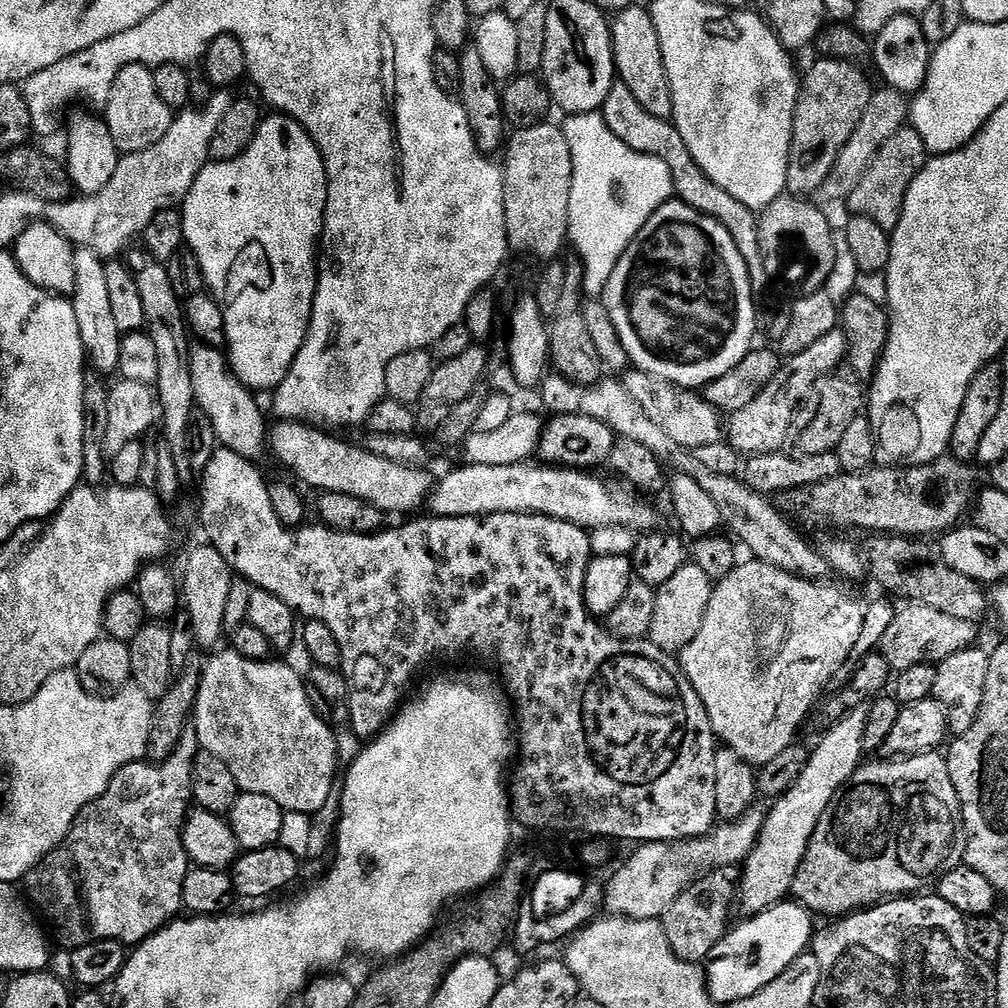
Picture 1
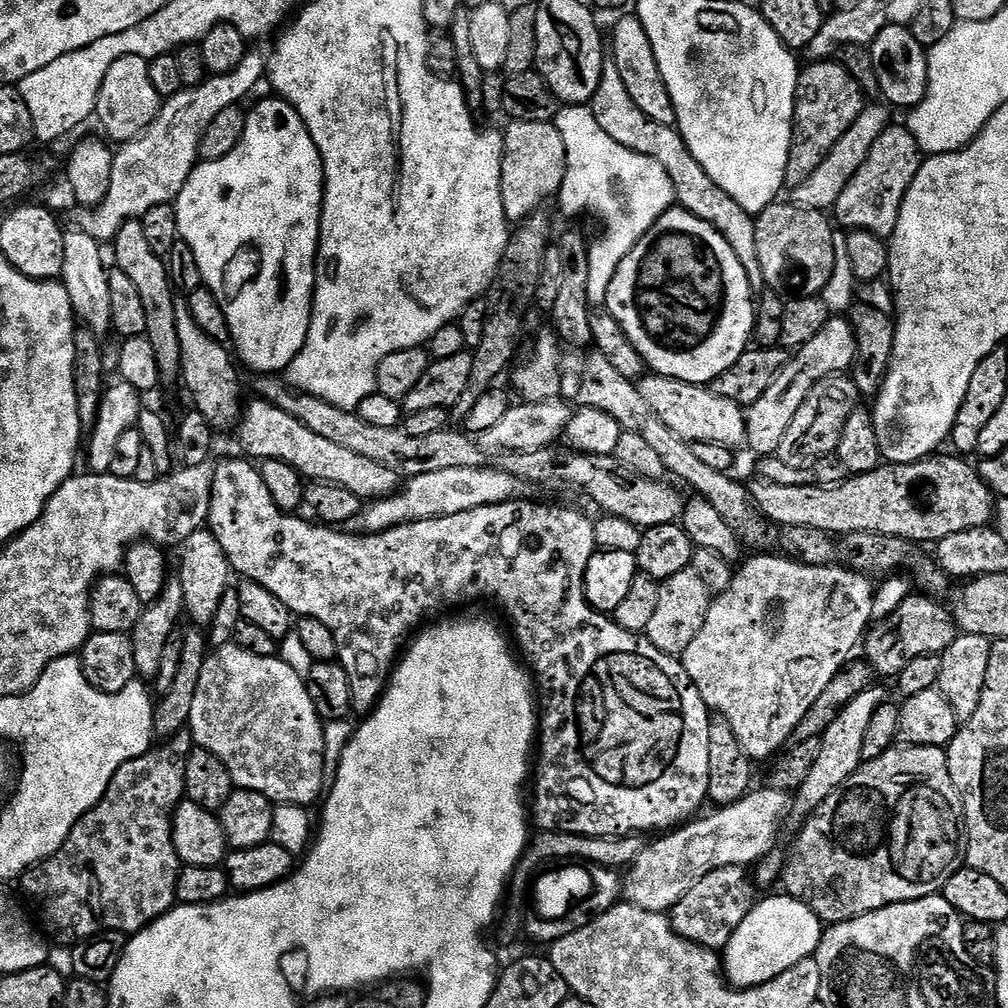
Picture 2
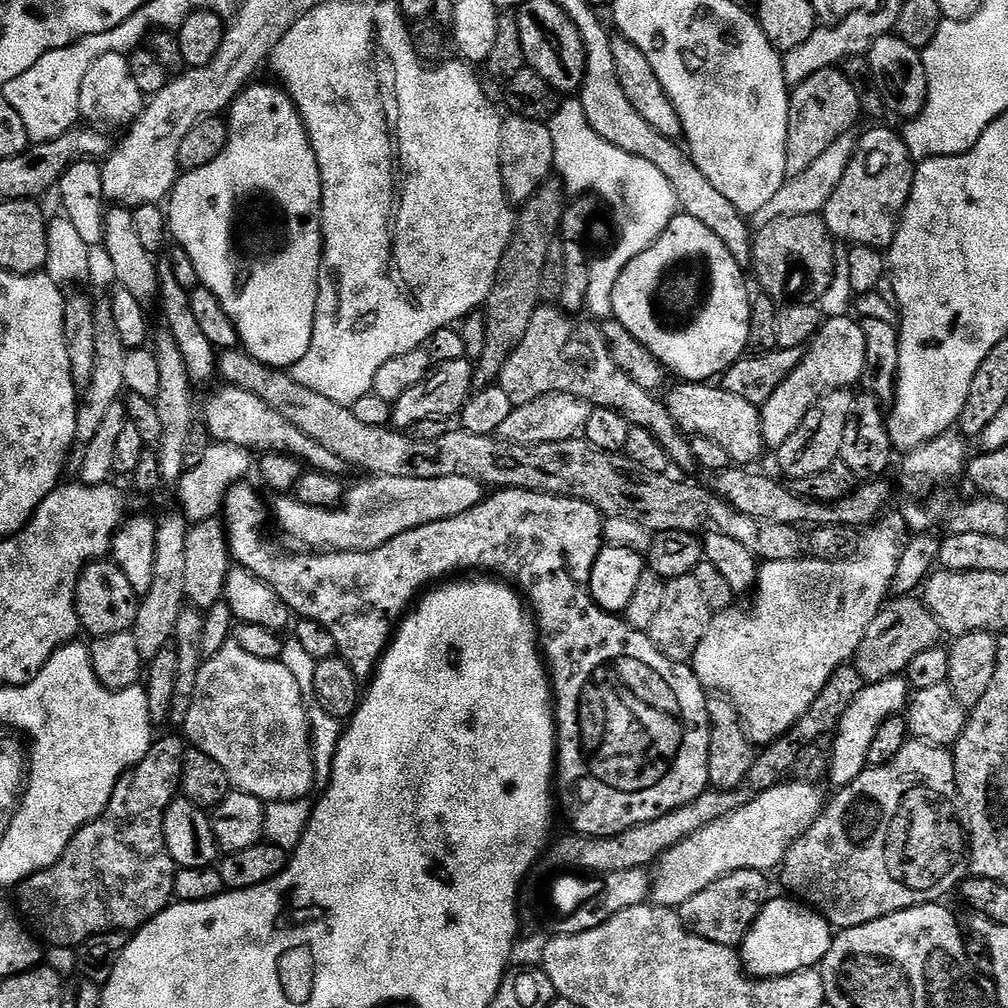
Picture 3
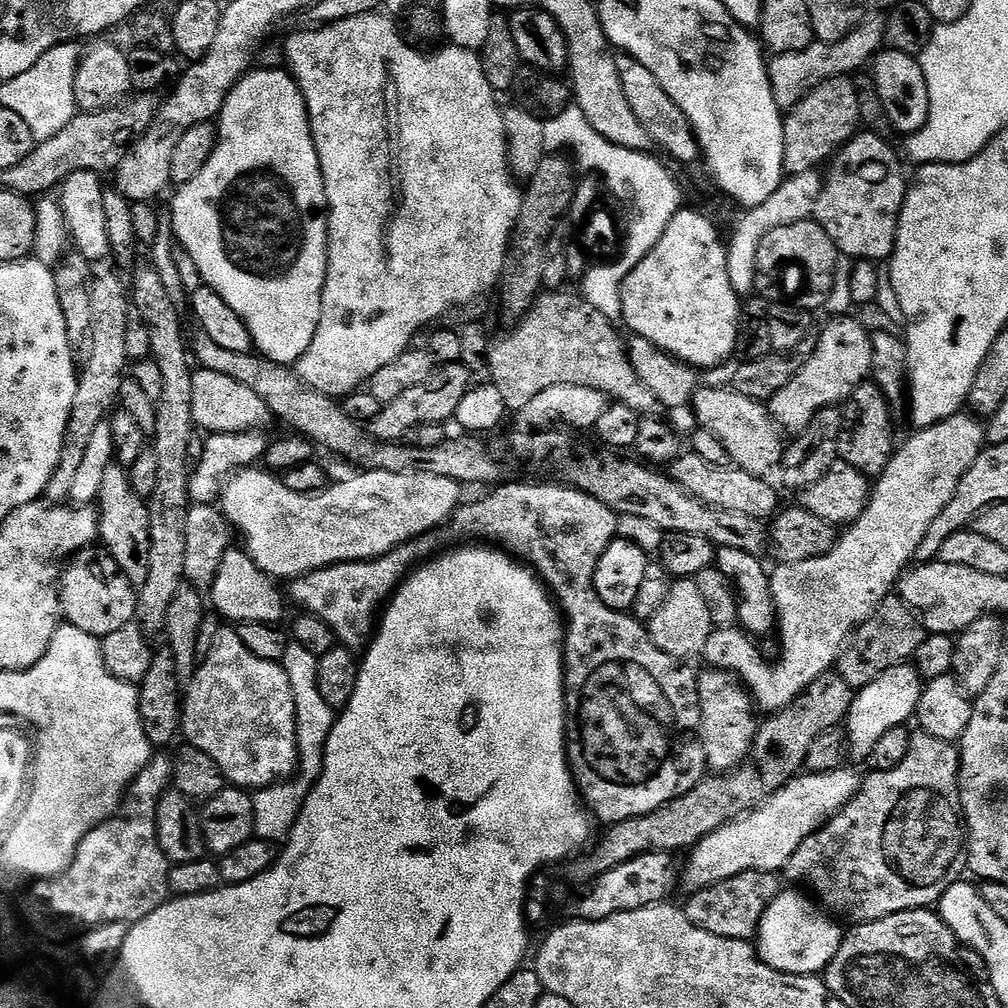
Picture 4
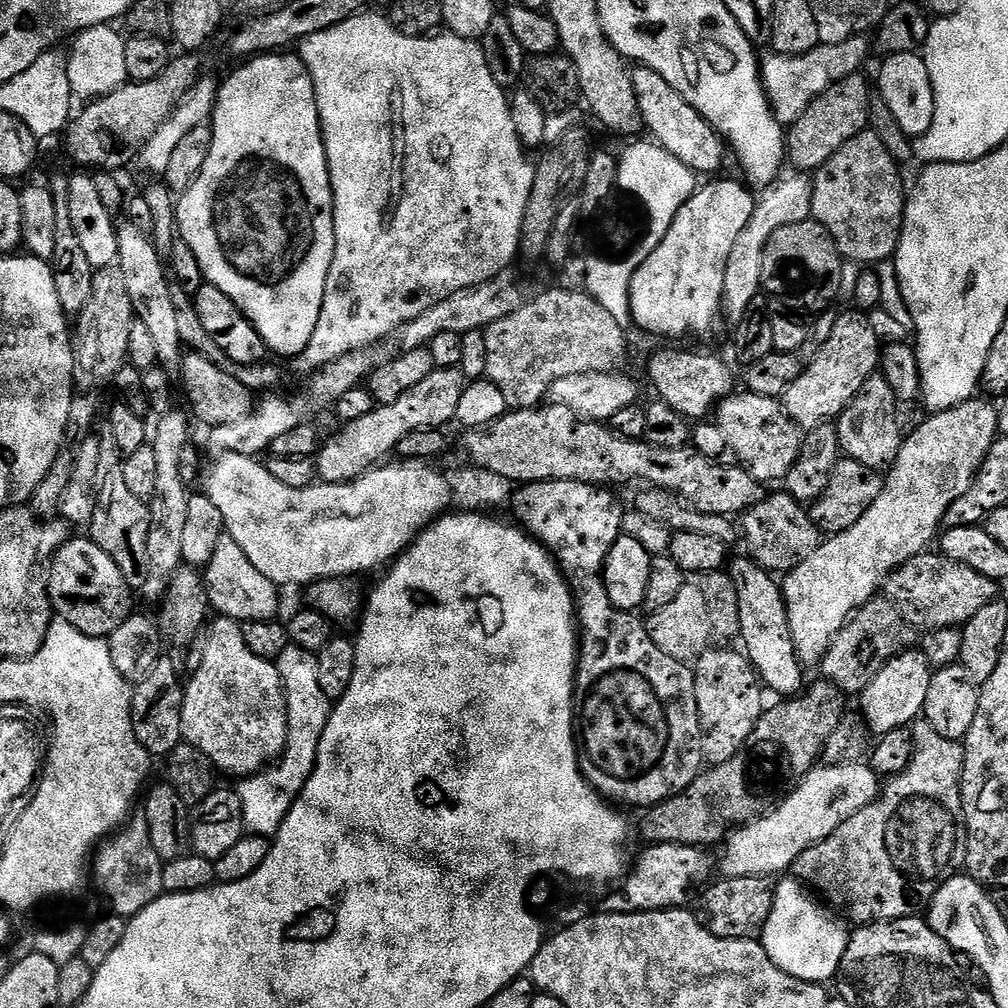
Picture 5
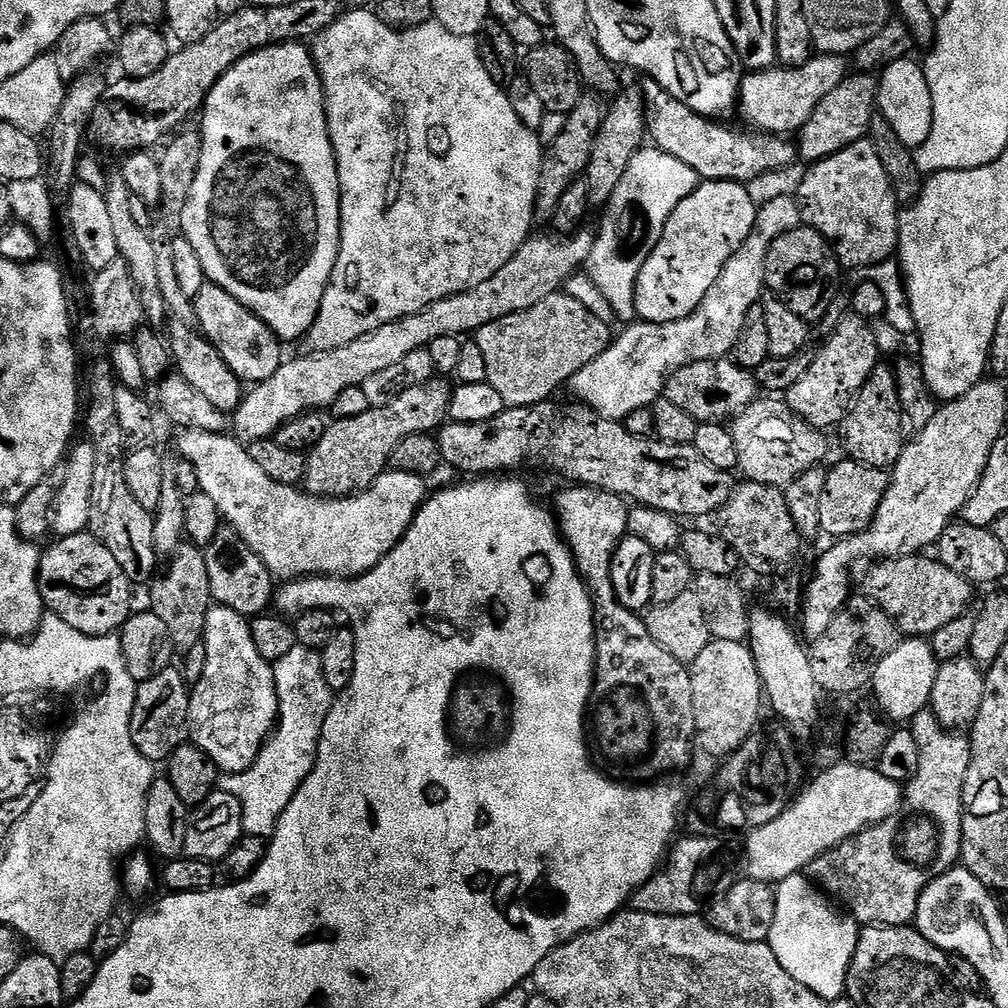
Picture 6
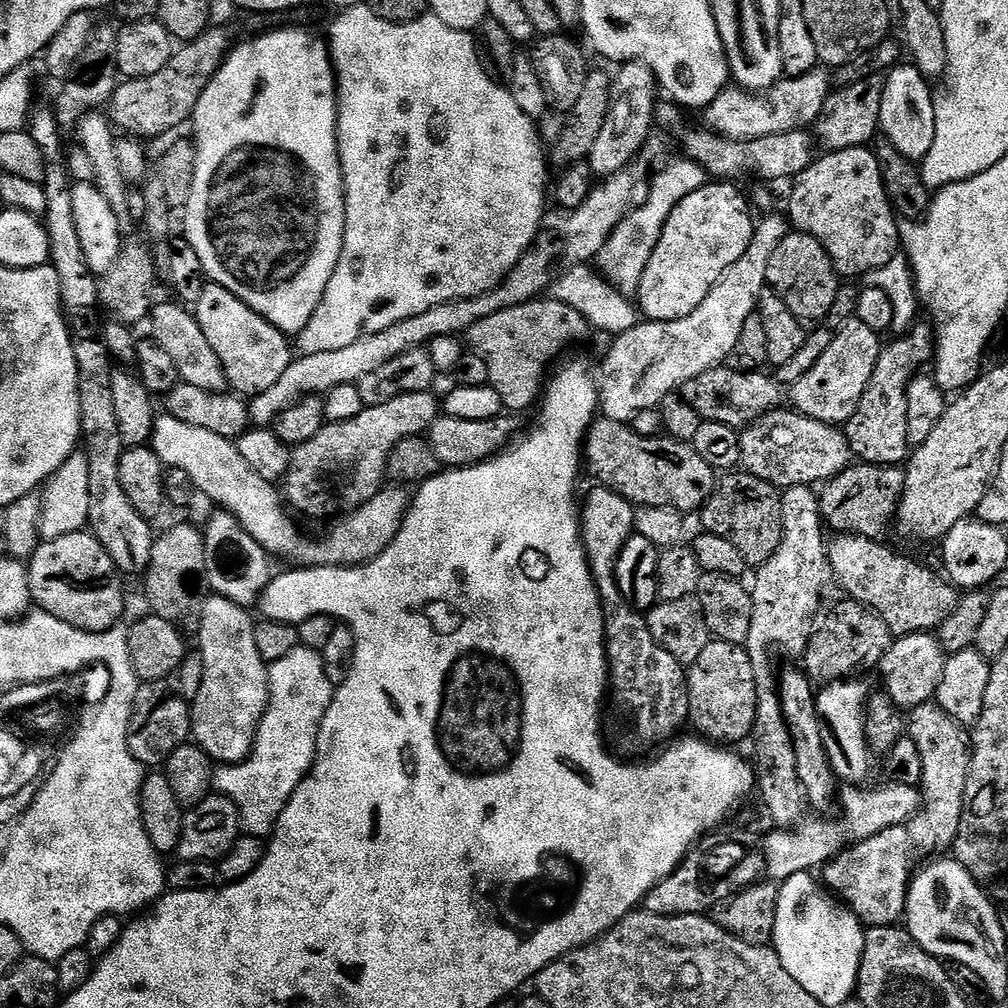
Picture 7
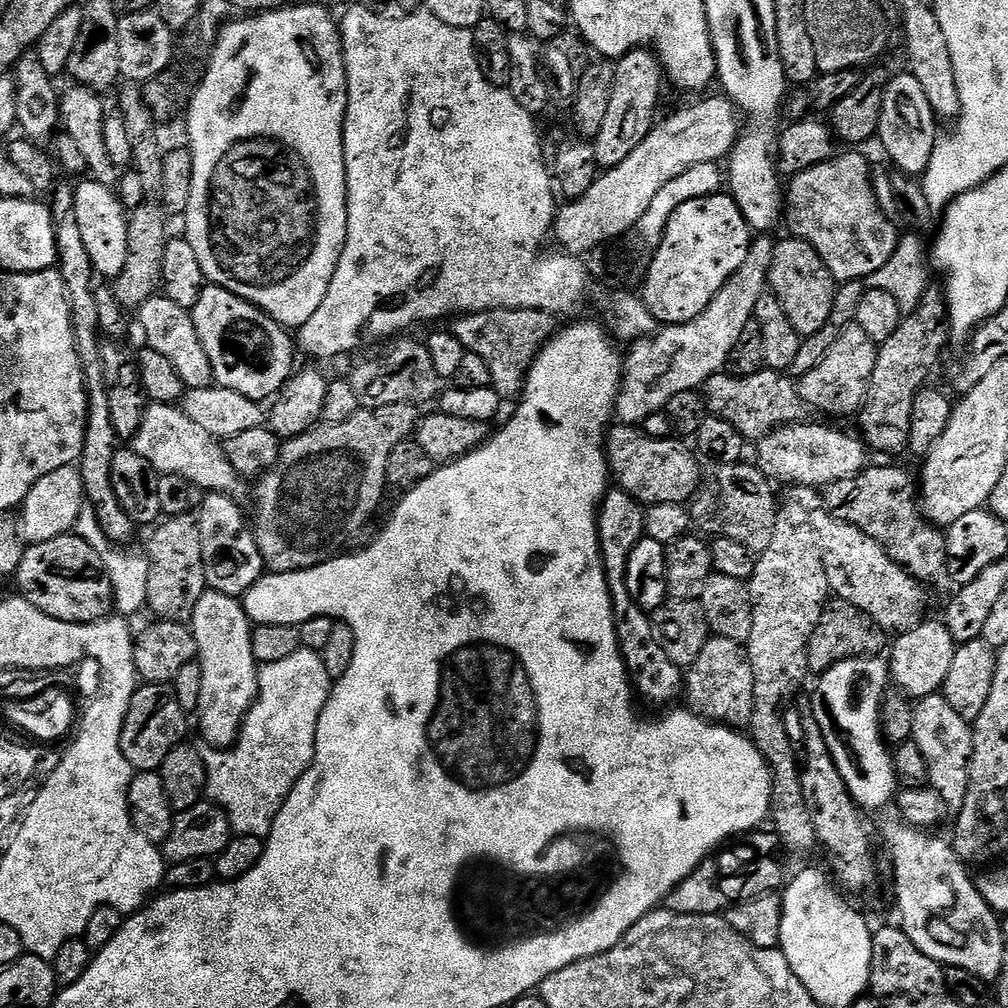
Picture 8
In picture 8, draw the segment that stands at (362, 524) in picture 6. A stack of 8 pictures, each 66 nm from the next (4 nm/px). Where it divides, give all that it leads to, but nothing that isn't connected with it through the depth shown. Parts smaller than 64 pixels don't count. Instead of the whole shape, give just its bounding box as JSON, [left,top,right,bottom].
[134,403,238,492]

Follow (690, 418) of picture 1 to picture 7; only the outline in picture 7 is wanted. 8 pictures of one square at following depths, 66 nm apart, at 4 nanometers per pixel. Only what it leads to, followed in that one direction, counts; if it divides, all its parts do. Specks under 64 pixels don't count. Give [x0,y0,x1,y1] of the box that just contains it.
[740,410,854,490]

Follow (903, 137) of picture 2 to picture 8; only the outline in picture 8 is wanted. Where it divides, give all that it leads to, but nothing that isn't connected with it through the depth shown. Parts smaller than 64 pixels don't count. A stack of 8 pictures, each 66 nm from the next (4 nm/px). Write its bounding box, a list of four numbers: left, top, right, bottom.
[783,151,898,282]

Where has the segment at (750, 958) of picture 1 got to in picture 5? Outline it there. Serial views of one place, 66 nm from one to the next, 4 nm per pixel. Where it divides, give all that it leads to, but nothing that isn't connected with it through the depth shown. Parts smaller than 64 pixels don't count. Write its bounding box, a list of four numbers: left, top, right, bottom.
[762,879,849,985]

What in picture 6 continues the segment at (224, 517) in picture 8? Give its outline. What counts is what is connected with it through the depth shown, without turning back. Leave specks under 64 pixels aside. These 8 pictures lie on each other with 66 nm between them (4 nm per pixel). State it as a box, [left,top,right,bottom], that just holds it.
[203,527,274,618]

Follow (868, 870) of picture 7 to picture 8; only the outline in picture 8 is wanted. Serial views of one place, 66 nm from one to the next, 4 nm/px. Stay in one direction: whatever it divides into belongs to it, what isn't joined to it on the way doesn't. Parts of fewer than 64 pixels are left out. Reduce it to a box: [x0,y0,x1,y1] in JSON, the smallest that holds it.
[911,695,974,814]

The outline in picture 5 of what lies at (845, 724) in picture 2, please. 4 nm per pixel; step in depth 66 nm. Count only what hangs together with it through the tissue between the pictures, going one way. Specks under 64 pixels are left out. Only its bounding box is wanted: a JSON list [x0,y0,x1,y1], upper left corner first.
[858,650,933,738]

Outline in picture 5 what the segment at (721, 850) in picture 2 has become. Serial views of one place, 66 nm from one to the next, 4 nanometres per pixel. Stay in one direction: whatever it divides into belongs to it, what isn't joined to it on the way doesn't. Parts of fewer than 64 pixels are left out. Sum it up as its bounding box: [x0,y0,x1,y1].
[718,762,881,878]

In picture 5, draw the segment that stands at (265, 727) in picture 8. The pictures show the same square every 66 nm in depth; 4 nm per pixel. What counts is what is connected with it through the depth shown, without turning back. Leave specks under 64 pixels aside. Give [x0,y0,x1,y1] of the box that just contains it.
[234,643,334,838]

